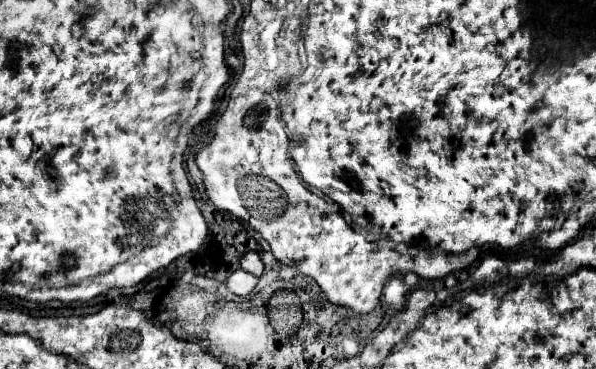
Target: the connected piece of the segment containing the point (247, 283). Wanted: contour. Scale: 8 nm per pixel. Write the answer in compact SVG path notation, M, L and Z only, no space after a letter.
M237 270L237 272L233 272L229 278L227 278L227 288L233 292L233 294L237 294L237 296L247 296L255 286L257 286L257 282L259 282L259 278L257 276L253 276L253 274L249 274L249 272L245 272L245 270Z

